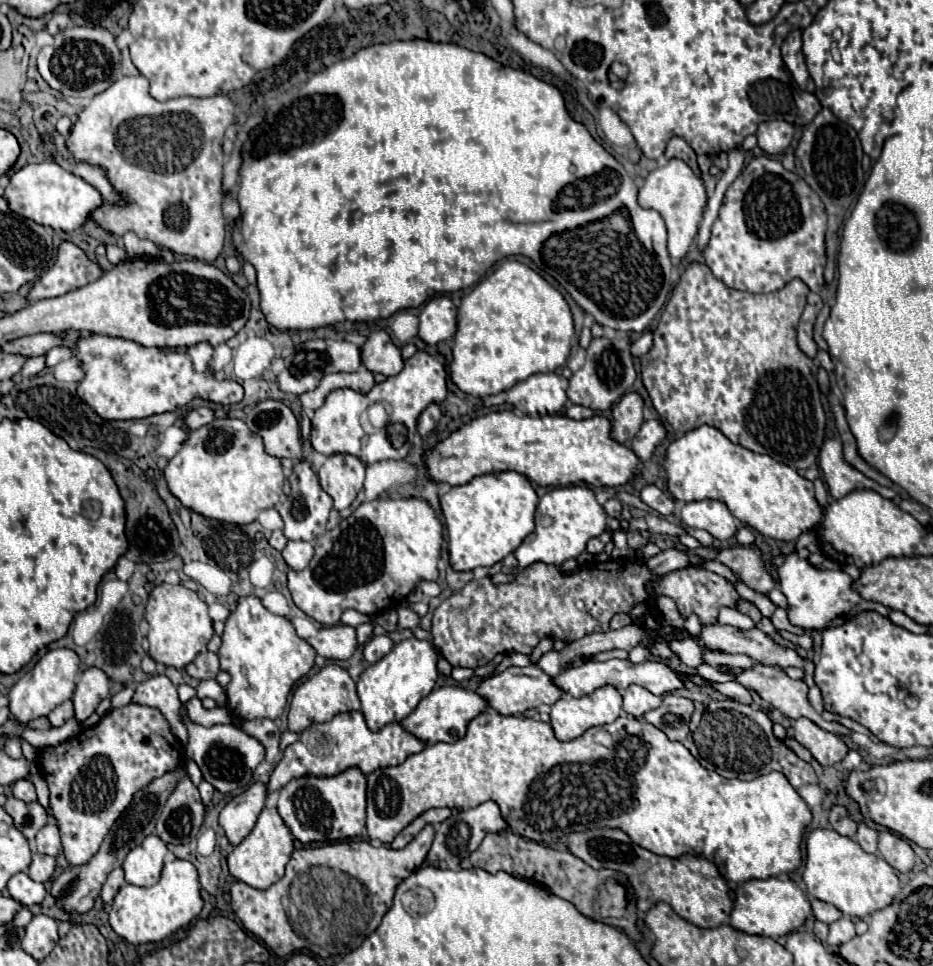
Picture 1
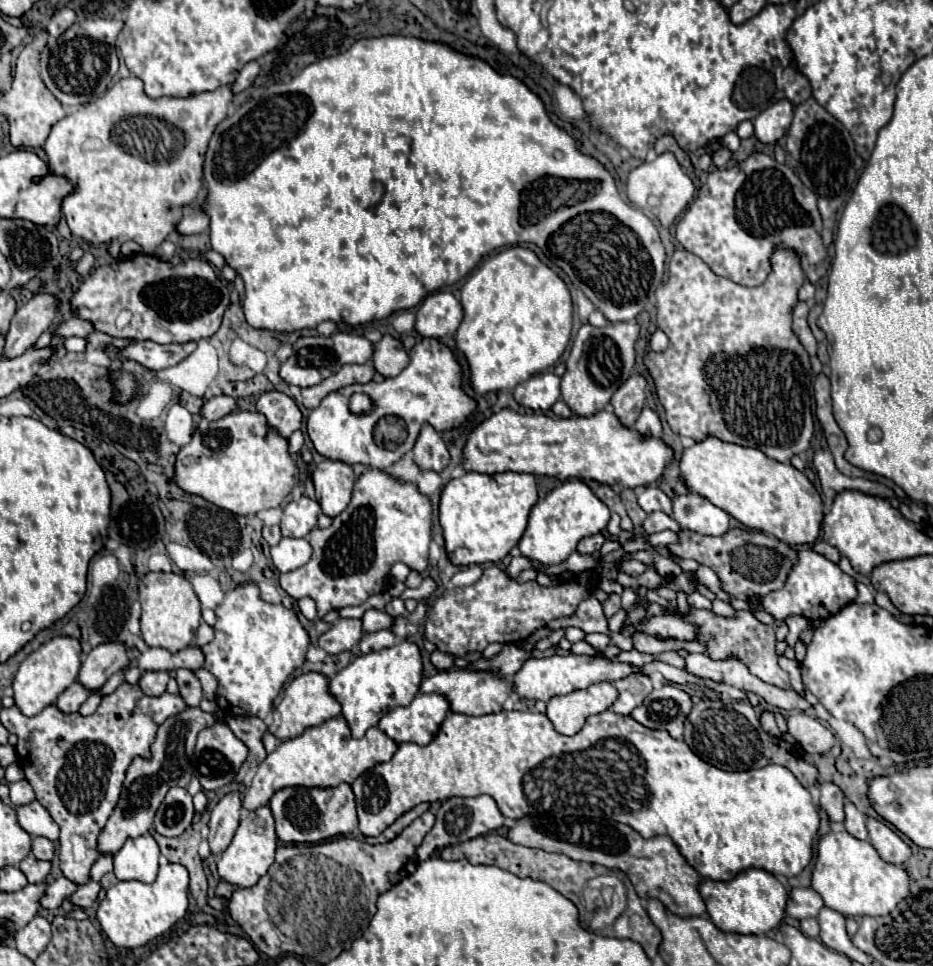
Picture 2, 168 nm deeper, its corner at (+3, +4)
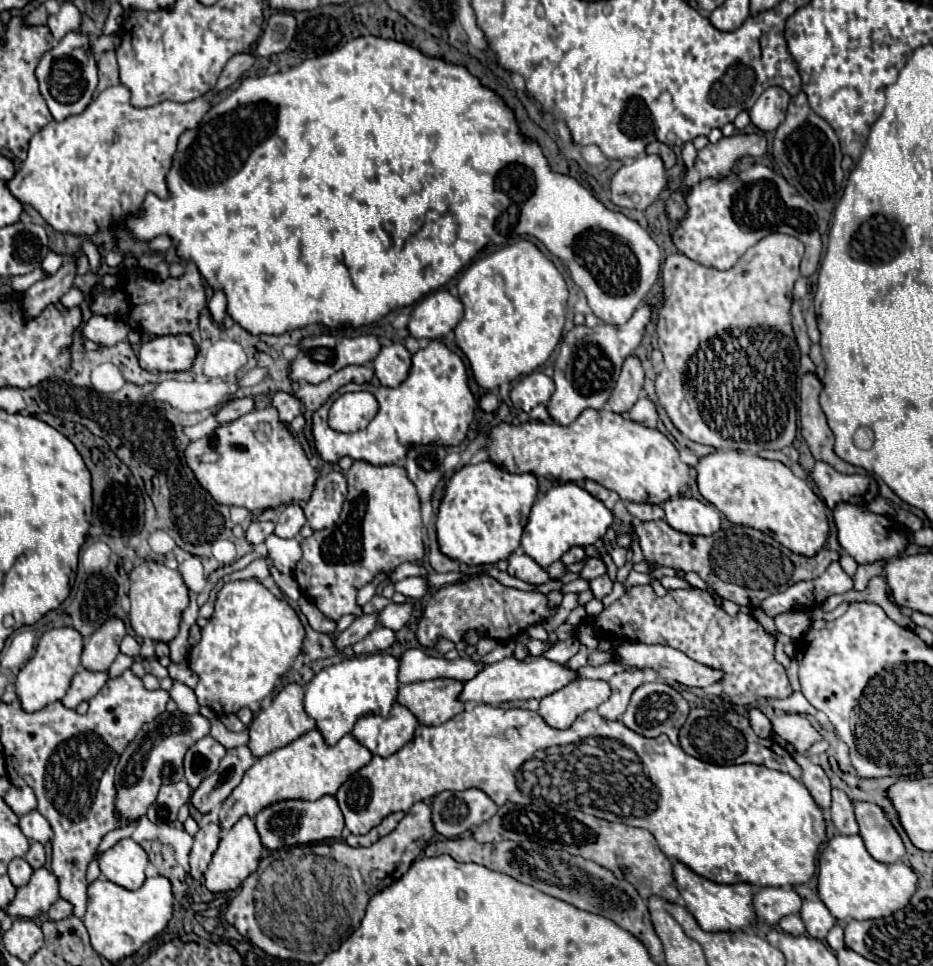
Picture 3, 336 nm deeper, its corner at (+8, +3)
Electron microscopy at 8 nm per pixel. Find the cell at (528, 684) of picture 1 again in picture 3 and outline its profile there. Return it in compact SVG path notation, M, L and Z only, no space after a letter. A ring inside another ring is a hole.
M431 679L401 685L397 701L409 707L421 723L441 725L465 709L465 703L459 699L461 693L461 681Z

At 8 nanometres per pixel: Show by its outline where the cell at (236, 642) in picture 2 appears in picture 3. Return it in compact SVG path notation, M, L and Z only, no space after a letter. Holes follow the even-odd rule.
M255 579L225 583L217 593L215 613L201 629L201 641L189 651L189 667L199 675L195 695L199 705L207 705L219 717L247 707L259 713L261 701L273 693L279 677L301 653L305 629L295 609L277 599Z

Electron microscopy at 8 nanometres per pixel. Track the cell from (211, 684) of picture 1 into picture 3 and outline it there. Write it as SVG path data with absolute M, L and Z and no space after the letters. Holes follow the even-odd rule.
M173 681L173 687L171 687L169 695L177 703L179 711L183 711L183 713L197 713L199 711L199 703L197 703L197 697L195 697L191 687L187 687L179 681Z

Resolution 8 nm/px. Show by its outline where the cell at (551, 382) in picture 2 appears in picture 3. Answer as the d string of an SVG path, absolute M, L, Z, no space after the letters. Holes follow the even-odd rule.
M535 371L531 375L521 377L521 381L511 389L511 401L515 407L529 413L533 407L547 403L553 391L555 391L553 379L549 379L541 371Z

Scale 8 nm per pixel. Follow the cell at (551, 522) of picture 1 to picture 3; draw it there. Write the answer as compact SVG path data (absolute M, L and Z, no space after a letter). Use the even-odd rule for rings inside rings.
M563 483L549 489L535 501L523 531L521 549L541 567L549 567L551 563L559 561L573 545L591 545L601 539L611 523L613 515L599 499L575 483Z

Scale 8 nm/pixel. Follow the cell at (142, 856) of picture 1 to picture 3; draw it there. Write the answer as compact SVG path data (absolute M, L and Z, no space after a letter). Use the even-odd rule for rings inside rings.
M121 839L99 859L101 873L125 889L139 889L143 885L147 865L149 857L145 849L133 839Z

